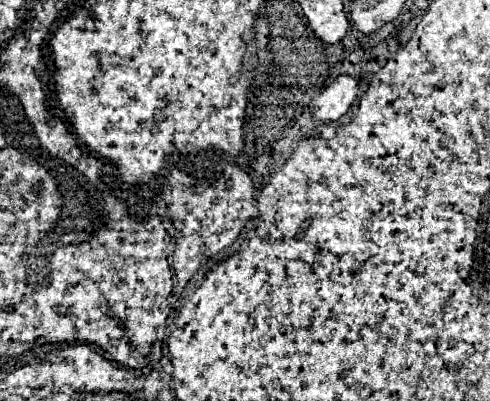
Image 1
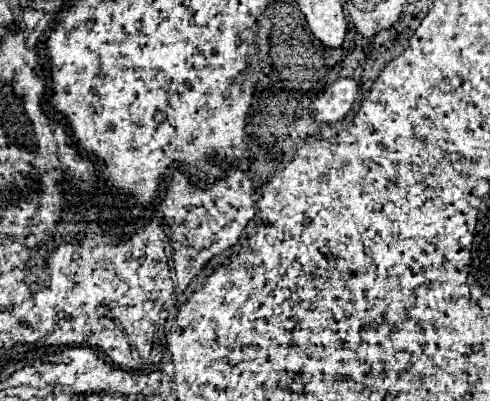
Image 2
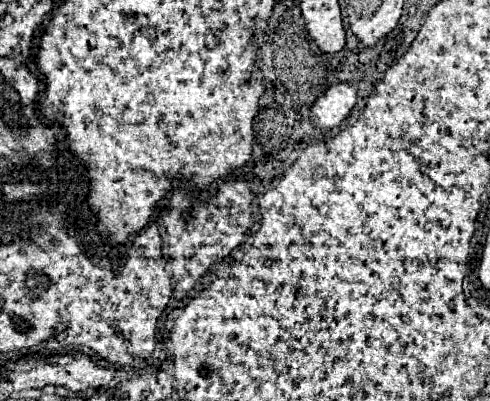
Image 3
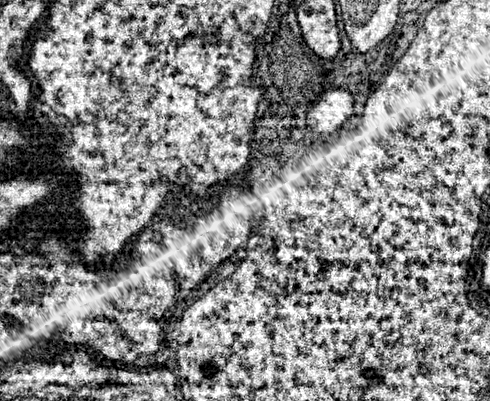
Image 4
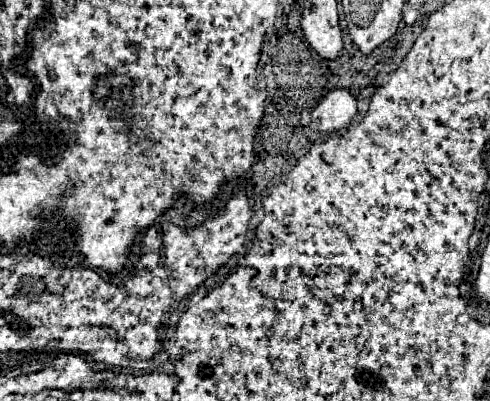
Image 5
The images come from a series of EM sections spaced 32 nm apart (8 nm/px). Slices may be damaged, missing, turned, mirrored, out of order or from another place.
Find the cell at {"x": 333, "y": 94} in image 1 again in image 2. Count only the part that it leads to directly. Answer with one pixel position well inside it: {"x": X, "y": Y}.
{"x": 338, "y": 101}

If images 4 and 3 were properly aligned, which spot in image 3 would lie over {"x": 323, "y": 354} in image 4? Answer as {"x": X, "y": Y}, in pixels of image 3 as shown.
{"x": 319, "y": 356}

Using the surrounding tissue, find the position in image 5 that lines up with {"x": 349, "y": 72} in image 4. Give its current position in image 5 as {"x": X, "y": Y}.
{"x": 353, "y": 70}

